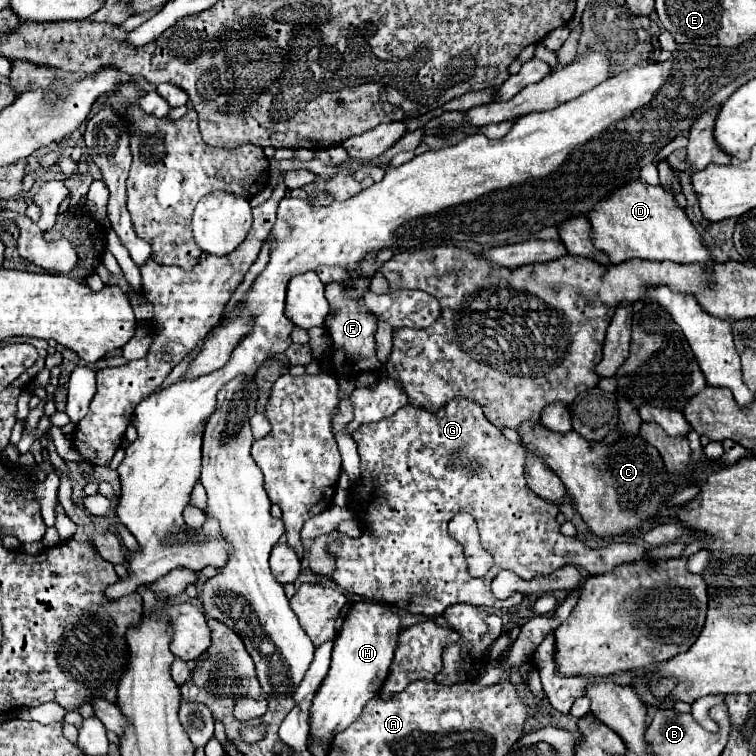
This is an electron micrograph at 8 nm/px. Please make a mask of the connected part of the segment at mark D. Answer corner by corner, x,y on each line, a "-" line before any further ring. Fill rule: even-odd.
636,179
634,183
614,191
610,199
598,203
598,207
590,211
588,219
592,225
590,237
594,247
608,253
610,261
614,255
612,263
622,263
628,259
668,259
674,263
702,263
706,267
714,263
684,209
660,185
654,187
642,179

